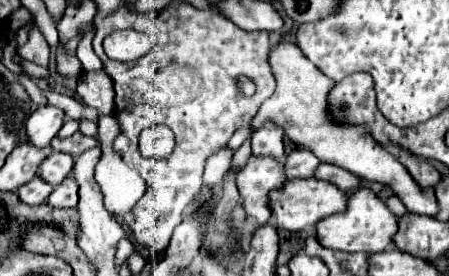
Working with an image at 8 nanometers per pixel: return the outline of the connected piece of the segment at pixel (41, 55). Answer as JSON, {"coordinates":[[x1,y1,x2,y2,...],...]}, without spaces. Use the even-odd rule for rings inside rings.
{"coordinates":[[35,23,29,29,29,41,19,49,19,55,31,63,37,63,43,67,49,65,49,45]]}

